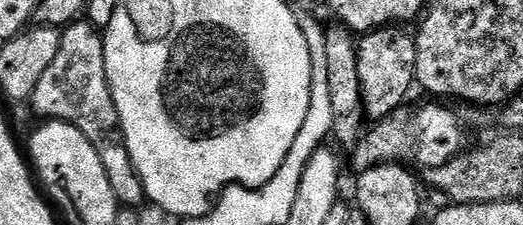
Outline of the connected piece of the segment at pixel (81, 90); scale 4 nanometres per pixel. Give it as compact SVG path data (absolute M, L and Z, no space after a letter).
M78 19L72 25L64 26L59 43L59 52L55 55L51 67L39 79L31 98L31 106L45 121L65 121L73 125L95 147L107 175L111 179L111 187L115 191L118 202L125 207L140 206L140 201L146 200L145 188L131 163L131 155L125 146L125 139L121 136L121 120L115 107L115 99L111 95L111 87L107 83L107 67L105 66L105 38L88 20Z

